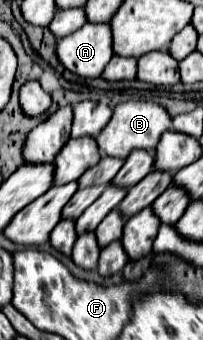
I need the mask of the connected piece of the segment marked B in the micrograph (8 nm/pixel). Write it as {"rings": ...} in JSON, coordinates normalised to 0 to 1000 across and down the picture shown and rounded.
{"rings":[[[616,297],[557,321],[537,368],[478,397],[478,426],[507,456],[616,468],[655,438],[764,438],[793,397],[842,374],[842,332],[754,297]]]}

